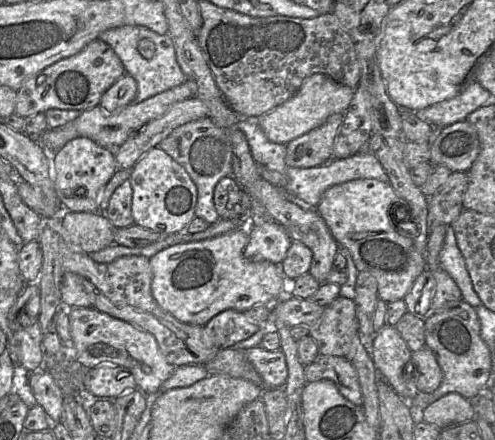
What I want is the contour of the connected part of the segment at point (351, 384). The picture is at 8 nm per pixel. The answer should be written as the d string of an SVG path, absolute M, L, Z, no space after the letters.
M319 353L311 364L304 367L304 375L306 383L331 380L343 397L357 406L363 405L358 374L347 358Z

